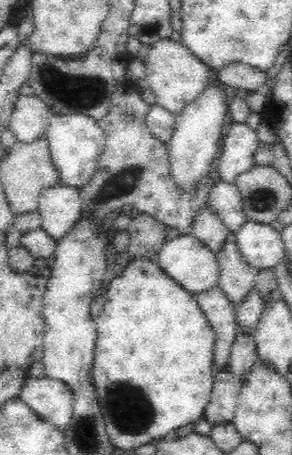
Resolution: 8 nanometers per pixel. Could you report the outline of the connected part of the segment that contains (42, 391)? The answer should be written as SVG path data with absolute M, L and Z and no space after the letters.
M29 377L18 395L18 400L38 417L51 421L62 429L68 421L70 392L55 379Z

